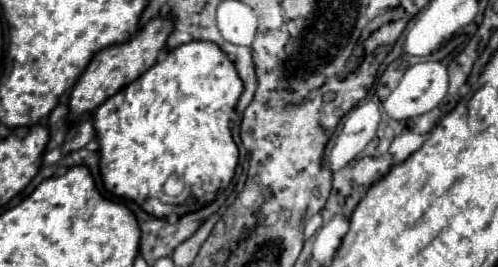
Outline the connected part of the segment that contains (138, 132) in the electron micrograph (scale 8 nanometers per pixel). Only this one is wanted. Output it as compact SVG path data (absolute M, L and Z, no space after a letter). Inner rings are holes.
M190 41L172 51L166 59L152 65L136 81L108 97L94 111L94 129L98 135L100 173L106 191L116 197L136 201L150 215L168 217L170 213L186 213L210 203L234 177L238 163L238 147L230 133L230 115L242 95L244 83L236 73L228 55L212 41ZM168 175L180 175L186 183L178 197L164 193Z

